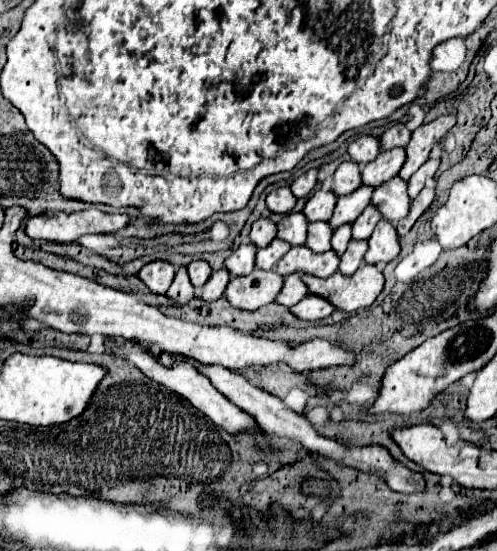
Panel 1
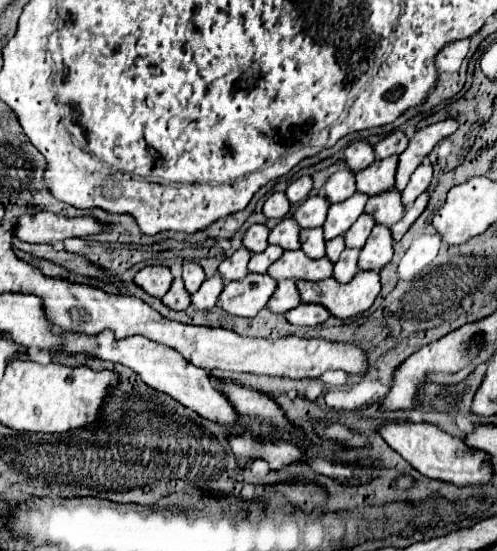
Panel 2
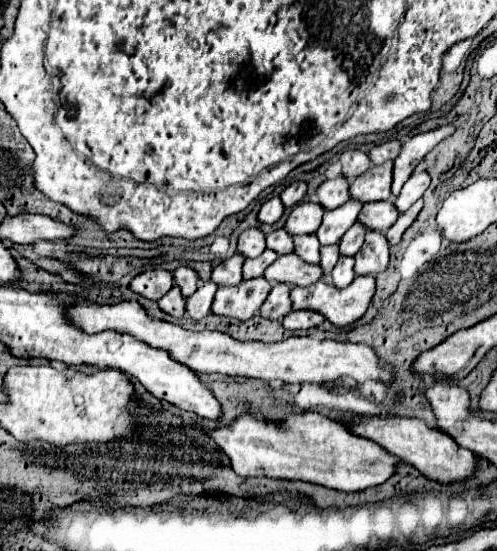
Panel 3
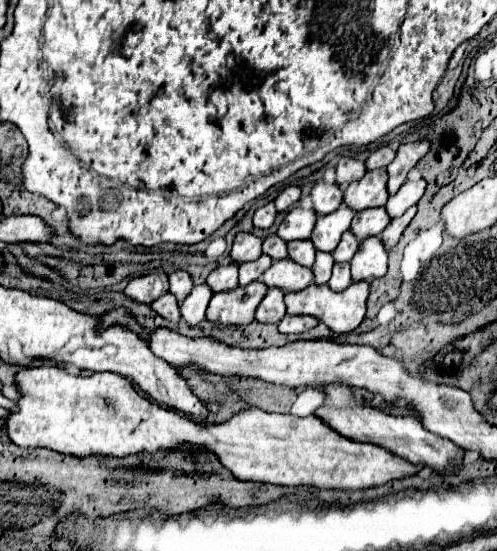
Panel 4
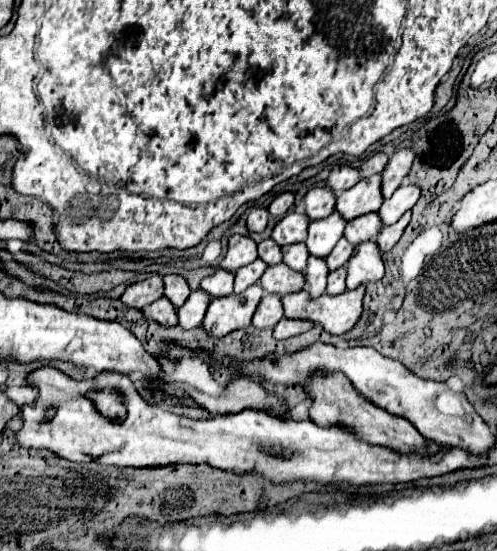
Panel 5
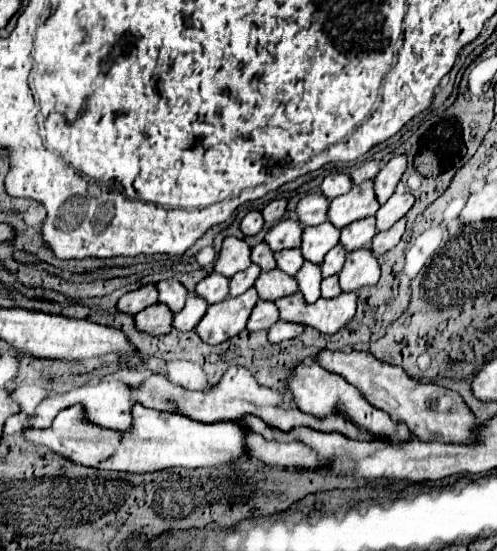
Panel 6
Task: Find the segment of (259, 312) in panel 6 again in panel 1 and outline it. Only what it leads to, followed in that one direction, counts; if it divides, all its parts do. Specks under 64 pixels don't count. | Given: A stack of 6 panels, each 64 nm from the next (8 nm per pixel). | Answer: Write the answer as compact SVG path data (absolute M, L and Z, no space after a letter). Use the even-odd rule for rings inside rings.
M294 272L294 274L290 274L290 276L284 280L284 288L282 288L282 292L276 296L276 302L280 302L280 304L284 304L284 306L290 308L290 306L294 306L296 302L300 302L306 294L308 294L308 286L302 282L300 274Z

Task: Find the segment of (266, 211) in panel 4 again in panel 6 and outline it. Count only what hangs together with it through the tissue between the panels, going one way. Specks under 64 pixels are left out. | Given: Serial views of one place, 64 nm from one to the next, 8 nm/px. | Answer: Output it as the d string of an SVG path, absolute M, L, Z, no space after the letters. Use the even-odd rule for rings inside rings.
M252 210L244 216L244 220L240 222L240 230L246 234L246 236L252 236L252 234L258 234L264 226L264 218L262 218L262 212L258 210Z

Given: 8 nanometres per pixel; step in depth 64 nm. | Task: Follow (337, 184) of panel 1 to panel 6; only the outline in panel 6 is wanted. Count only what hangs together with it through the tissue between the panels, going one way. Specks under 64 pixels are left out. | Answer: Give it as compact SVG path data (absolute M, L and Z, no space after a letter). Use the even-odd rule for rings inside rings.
M306 194L296 208L298 220L302 222L302 226L316 226L322 224L324 220L328 220L328 206L330 200L322 194Z

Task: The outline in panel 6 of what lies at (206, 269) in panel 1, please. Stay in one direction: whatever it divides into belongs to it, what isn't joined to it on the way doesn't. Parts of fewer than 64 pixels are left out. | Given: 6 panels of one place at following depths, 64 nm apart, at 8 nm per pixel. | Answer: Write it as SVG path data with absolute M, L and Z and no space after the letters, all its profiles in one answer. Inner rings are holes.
M160 280L158 282L158 290L160 290L158 302L168 304L168 308L172 312L180 312L184 308L188 290L178 280Z

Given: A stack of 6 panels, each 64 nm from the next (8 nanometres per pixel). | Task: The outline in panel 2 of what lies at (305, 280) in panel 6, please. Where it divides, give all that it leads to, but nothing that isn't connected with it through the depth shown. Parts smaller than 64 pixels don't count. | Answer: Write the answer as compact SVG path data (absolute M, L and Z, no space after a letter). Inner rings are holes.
M336 236L334 240L328 240L328 248L326 248L326 256L332 260L332 262L336 262L338 260L338 256L342 254L342 250L344 250L346 246L344 246L344 236Z

